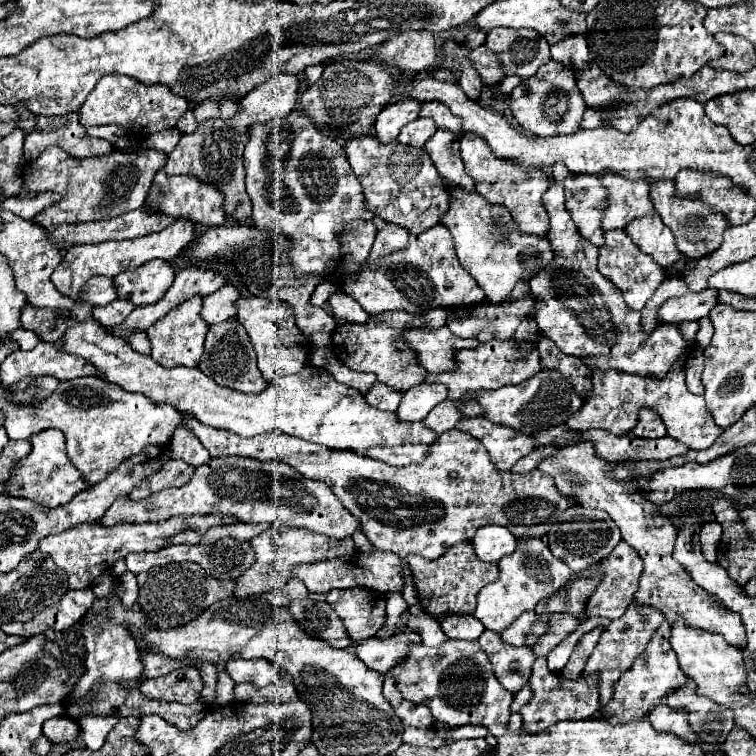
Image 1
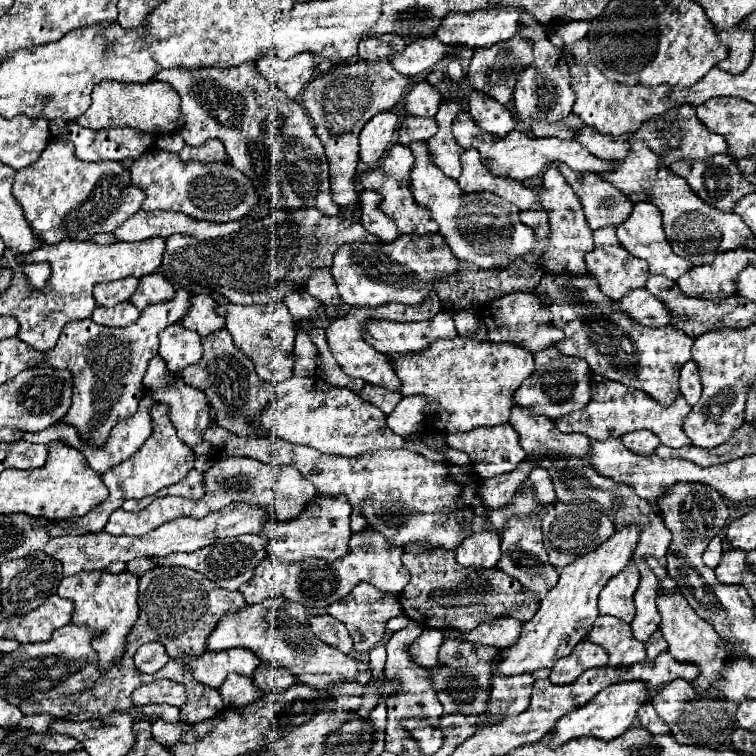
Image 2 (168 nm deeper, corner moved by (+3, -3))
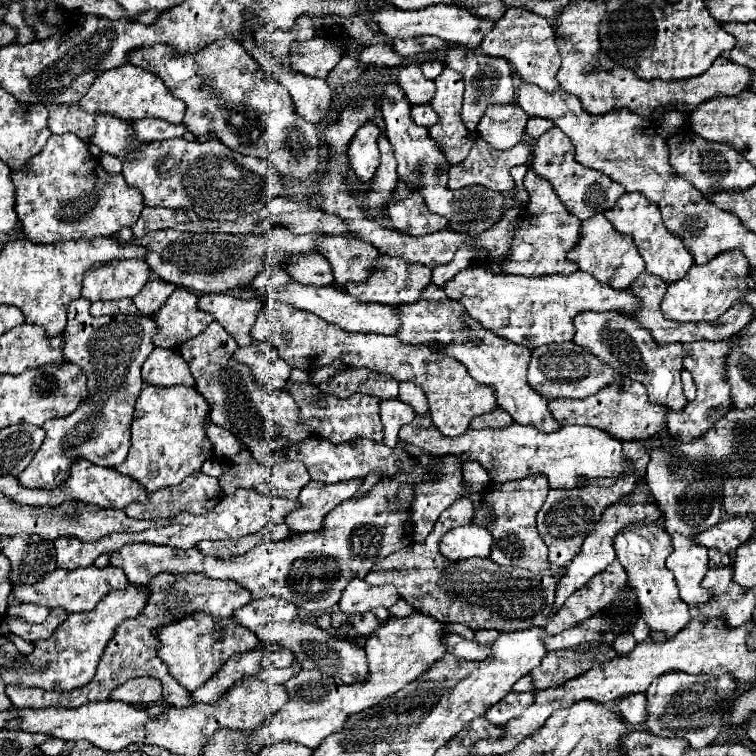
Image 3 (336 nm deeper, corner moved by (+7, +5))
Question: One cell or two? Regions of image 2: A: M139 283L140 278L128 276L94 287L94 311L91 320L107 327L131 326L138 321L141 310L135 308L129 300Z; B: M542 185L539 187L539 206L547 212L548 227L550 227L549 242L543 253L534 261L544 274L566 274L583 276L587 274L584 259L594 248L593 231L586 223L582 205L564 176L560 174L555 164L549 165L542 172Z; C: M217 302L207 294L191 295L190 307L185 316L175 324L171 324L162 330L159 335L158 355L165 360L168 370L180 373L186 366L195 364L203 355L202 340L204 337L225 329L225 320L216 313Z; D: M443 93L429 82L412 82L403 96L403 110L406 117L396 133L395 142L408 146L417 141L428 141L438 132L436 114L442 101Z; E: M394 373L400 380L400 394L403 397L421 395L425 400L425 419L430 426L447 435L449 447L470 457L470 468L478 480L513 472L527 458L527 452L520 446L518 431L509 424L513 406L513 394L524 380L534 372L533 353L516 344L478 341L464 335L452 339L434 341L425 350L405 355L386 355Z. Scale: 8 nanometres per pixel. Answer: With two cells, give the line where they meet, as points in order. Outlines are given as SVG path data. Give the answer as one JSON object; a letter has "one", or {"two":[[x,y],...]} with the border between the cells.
{"A":{"two":[[128,301],[117,303],[113,306],[94,306]]},"B":"one","C":{"two":[[178,322],[186,328],[192,329],[202,339]]},"D":{"two":[[407,115],[421,115],[434,117]]},"E":{"two":[[508,423],[478,426],[467,431],[449,433],[447,435]]}}

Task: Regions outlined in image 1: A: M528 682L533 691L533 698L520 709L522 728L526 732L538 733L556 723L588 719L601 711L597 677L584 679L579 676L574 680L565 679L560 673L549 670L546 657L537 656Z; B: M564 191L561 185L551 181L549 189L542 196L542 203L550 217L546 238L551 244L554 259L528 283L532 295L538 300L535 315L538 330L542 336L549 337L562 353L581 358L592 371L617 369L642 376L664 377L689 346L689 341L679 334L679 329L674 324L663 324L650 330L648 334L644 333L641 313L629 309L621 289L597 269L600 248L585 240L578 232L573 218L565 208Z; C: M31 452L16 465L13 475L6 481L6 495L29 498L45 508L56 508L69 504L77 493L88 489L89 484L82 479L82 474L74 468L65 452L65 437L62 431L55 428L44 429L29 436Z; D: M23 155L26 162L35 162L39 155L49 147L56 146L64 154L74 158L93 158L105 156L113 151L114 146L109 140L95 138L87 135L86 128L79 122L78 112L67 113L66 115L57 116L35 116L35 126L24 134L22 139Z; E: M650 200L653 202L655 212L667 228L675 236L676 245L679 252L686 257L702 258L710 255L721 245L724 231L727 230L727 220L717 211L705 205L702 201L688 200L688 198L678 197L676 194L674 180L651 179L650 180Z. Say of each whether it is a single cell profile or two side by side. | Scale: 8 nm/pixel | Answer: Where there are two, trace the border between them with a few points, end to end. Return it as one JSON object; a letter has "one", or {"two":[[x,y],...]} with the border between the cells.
{"A":"one","B":"one","C":"one","D":"one","E":"one"}

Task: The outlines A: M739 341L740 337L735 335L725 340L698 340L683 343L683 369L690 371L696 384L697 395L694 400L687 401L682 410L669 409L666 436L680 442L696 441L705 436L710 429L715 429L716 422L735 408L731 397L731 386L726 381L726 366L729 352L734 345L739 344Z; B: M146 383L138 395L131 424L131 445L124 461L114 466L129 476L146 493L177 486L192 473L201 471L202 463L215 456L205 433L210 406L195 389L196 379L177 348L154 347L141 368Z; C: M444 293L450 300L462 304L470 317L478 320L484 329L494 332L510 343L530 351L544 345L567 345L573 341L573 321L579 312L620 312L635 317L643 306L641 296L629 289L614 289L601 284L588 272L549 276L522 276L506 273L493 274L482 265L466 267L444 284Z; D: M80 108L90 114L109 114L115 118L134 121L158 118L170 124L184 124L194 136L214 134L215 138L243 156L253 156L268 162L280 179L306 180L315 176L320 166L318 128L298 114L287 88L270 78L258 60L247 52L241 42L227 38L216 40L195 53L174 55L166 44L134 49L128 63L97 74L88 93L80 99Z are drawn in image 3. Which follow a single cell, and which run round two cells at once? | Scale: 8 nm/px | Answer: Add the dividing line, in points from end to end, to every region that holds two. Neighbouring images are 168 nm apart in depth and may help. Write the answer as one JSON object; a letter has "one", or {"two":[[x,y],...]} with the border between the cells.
{"A":"one","B":{"two":[[146,384],[158,386],[183,384],[194,387]]},"C":"one","D":{"two":[[128,63],[143,67],[157,75],[167,89],[181,101],[185,108],[181,122]]}}

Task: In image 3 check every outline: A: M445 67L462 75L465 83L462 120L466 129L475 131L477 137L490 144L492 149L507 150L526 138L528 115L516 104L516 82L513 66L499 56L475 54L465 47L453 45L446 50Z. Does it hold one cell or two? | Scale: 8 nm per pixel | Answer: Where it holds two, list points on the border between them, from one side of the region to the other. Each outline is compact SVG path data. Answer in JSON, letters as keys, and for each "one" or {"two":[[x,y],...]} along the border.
{"A":{"two":[[515,102],[490,103],[477,121],[475,131]]}}

